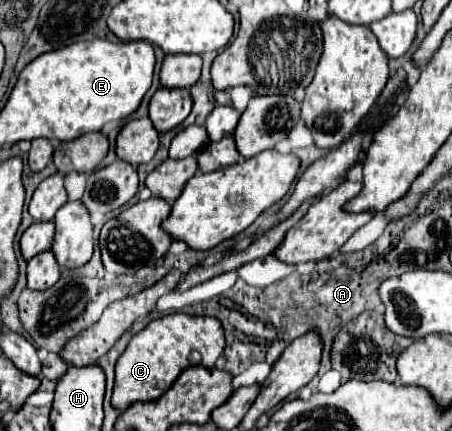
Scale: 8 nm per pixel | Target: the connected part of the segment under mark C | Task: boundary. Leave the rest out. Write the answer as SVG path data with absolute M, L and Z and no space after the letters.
M170 313L150 321L138 331L126 351L116 363L116 383L112 393L112 407L124 411L136 401L154 401L164 395L176 377L190 365L188 357L192 351L202 353L200 365L214 367L216 359L224 353L224 329L214 317L194 317L186 313Z

